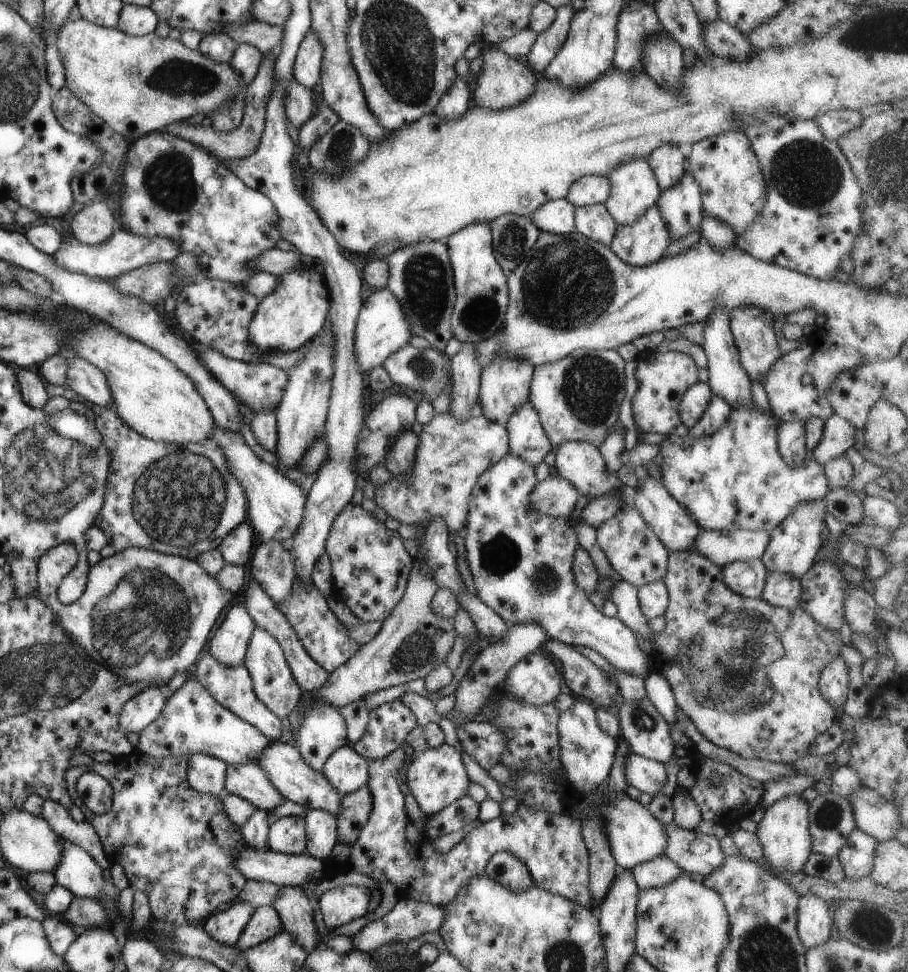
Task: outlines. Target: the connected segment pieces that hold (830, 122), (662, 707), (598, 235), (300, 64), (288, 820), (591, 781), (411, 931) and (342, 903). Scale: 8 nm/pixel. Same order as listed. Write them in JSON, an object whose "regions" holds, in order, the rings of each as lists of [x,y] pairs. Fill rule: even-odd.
{"regions":[[[[852,109],[827,110],[824,114],[817,116],[813,122],[824,135],[824,138],[836,141],[841,134],[847,133],[854,127],[859,126],[863,115]]],[[[651,671],[644,679],[644,689],[646,698],[653,704],[655,710],[661,714],[668,726],[673,726],[676,722],[676,703],[667,681],[658,673]]],[[[603,203],[577,207],[574,210],[574,233],[608,246],[617,224]]],[[[310,29],[301,40],[294,59],[294,81],[307,89],[311,89],[315,82],[320,79],[323,52],[322,43]]],[[[287,816],[268,826],[265,845],[274,852],[287,855],[305,853],[304,821],[298,816]]],[[[575,697],[571,706],[558,715],[556,723],[560,766],[575,789],[587,792],[597,790],[597,786],[605,782],[618,746],[617,739],[610,738],[598,728],[595,712],[595,706],[590,702]]],[[[398,898],[395,905],[383,918],[365,924],[357,933],[351,936],[352,949],[357,951],[375,952],[390,943],[405,943],[421,936],[421,934],[437,931],[443,919],[441,907],[430,903],[421,903],[414,899]]],[[[337,886],[325,890],[317,901],[327,930],[342,927],[367,913],[372,890],[361,886]]]]}

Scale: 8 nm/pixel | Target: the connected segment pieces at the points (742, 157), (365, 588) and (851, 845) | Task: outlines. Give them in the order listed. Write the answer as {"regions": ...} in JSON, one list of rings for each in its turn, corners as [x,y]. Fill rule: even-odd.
{"regions":[[[[741,130],[724,131],[691,144],[685,166],[701,190],[702,212],[732,227],[737,236],[757,217],[765,190],[757,158]]],[[[347,502],[333,518],[324,551],[330,559],[333,598],[345,604],[363,623],[381,623],[401,599],[414,564],[399,534],[385,527],[372,512]]],[[[857,828],[847,836],[836,857],[841,864],[843,879],[856,881],[869,876],[877,844],[875,838]]]]}

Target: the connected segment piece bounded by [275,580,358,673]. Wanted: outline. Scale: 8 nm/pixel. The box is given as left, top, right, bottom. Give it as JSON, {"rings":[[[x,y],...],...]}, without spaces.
{"rings":[[[295,580],[291,593],[275,606],[293,628],[306,654],[309,654],[309,657],[327,673],[343,665],[357,651],[358,646],[348,638],[343,624],[329,610],[326,600],[321,597],[311,582],[301,583]]]}

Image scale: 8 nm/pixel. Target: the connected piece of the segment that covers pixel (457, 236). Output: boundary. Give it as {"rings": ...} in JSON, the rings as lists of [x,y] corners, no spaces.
{"rings":[[[487,221],[470,223],[444,241],[456,293],[450,319],[452,336],[461,343],[489,341],[502,326],[508,304],[506,275],[494,258],[489,224]]]}

